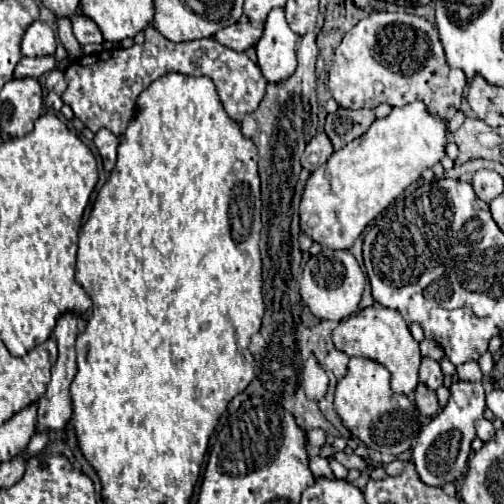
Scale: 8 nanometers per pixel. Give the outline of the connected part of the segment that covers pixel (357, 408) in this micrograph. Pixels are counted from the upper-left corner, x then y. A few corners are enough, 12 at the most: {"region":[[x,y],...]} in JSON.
{"region":[[352,357],[336,413],[364,445],[400,455],[422,427],[380,363]]}

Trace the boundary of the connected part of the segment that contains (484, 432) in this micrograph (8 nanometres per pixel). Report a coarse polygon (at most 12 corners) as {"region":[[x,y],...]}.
{"region":[[488,419],[476,421],[476,433],[482,441],[490,441],[496,429]]}

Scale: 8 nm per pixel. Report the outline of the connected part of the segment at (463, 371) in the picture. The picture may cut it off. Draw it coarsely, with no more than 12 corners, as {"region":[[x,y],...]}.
{"region":[[464,363],[458,367],[462,381],[482,381],[478,363]]}

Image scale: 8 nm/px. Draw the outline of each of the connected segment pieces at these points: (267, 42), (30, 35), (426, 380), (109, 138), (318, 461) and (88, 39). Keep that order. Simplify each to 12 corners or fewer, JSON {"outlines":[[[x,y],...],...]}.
{"outlines":[[[284,9],[264,21],[258,65],[270,83],[296,69],[296,39]],[[34,21],[22,39],[24,57],[54,55],[56,35]],[[422,357],[420,381],[430,389],[442,385],[442,371],[434,359]],[[100,129],[94,145],[104,161],[104,169],[116,165],[116,149],[120,139]],[[310,457],[310,469],[316,477],[336,479],[328,461]],[[84,15],[72,17],[72,33],[80,45],[102,43],[96,23]]]}

